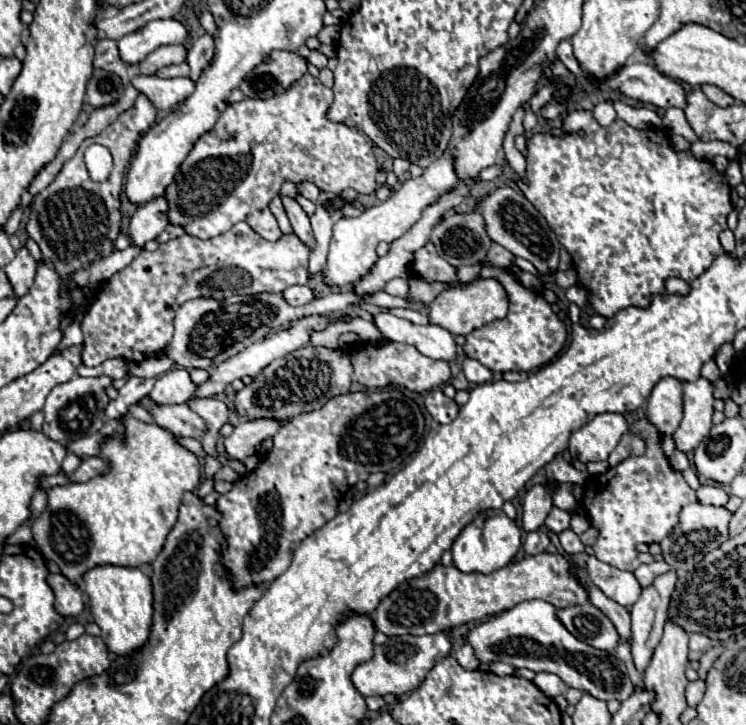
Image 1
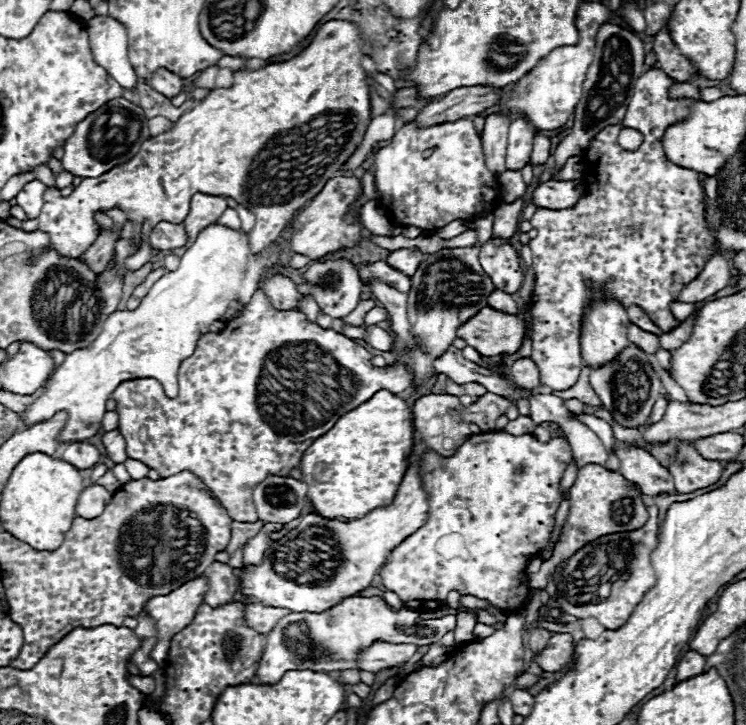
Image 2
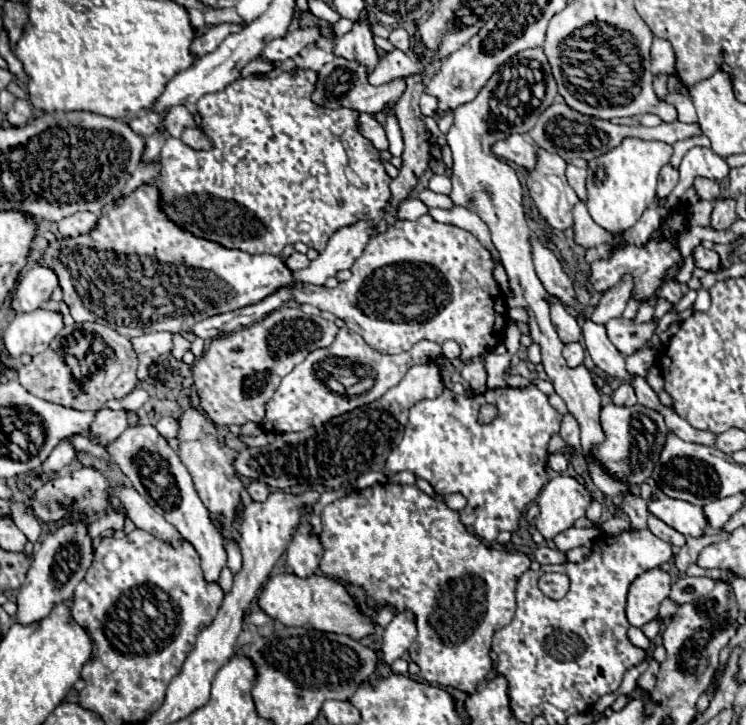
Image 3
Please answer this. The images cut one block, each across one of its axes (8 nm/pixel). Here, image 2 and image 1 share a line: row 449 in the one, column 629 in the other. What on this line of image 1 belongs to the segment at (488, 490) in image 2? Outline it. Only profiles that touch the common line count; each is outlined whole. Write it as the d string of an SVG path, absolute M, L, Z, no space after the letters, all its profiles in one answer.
M646 418L634 422L632 432L644 432L648 436L648 452L644 456L624 460L616 468L610 468L602 476L590 476L584 486L582 506L590 516L590 522L600 530L594 544L594 556L600 562L612 564L620 570L636 570L640 564L650 564L650 554L640 554L636 544L660 542L676 526L682 504L696 502L696 492L684 482L682 474L672 470L668 458L660 448L660 434Z

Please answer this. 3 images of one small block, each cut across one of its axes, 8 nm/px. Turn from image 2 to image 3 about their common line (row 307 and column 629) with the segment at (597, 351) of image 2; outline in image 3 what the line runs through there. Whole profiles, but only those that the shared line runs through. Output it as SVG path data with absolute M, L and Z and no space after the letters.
M654 568L638 576L628 592L626 616L632 626L644 626L646 622L658 618L658 608L662 600L670 596L670 574L662 568Z

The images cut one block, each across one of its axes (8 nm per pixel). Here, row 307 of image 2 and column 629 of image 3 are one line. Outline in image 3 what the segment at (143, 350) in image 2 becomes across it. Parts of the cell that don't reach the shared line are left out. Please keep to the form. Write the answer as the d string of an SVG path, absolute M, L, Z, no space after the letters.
M626 138L618 148L588 162L586 208L592 220L612 234L612 248L622 248L624 244L628 244L624 232L638 222L646 208L654 204L658 174L662 166L668 164L672 152L674 148L670 144Z

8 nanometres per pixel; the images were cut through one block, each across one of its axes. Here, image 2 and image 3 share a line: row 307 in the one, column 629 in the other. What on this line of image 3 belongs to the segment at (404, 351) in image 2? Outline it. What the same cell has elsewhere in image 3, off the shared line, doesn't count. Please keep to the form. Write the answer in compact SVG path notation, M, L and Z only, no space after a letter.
M610 402L610 404L602 406L600 424L604 430L604 442L592 446L590 456L612 478L638 488L642 482L646 482L652 476L654 464L656 464L660 450L664 446L664 440L668 434L664 418L650 408L644 408L642 404L626 408L626 406L616 406Z

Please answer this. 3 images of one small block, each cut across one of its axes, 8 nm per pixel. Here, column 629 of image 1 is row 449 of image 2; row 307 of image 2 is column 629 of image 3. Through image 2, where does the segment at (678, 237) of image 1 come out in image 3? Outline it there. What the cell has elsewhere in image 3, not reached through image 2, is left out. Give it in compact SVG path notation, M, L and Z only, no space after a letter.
M682 208L680 210L674 210L670 214L670 218L662 224L662 228L650 238L650 242L646 246L632 246L632 244L628 244L624 248L616 248L610 258L592 262L590 282L594 284L594 288L598 292L606 292L614 284L618 284L618 280L624 274L632 274L634 276L634 292L632 292L634 298L646 300L650 294L658 294L660 298L668 298L672 304L676 304L688 292L688 286L686 284L678 284L676 280L662 282L662 276L664 276L666 268L670 268L674 262L680 262L680 252L676 248L676 236L686 226L686 222L688 222L688 218L686 218L684 210Z

